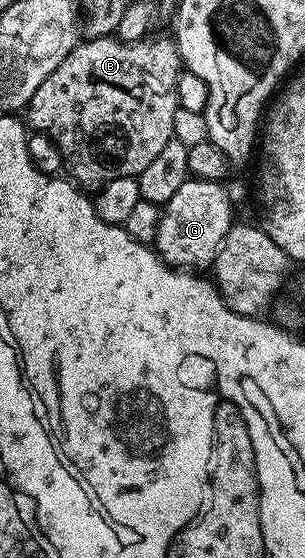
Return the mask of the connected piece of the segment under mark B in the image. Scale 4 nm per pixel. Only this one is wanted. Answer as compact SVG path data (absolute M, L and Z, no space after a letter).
M113 35L86 38L31 97L28 126L46 131L57 142L78 188L99 189L115 177L141 175L173 139L181 54L170 36L152 39L125 43Z

